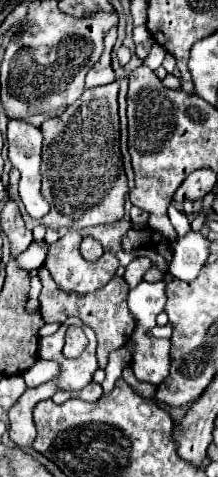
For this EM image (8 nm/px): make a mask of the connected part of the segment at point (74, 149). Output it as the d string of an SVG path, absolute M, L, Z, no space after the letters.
M118 83L86 89L78 101L74 101L62 115L46 121L40 131L44 135L44 147L42 147L42 197L50 203L50 211L42 219L32 219L26 209L22 207L20 213L24 217L26 229L34 229L38 225L44 225L46 229L84 229L90 225L110 223L116 219L122 219L124 215L124 199L128 193L126 173L122 167L122 155L120 155L120 121L118 121Z

